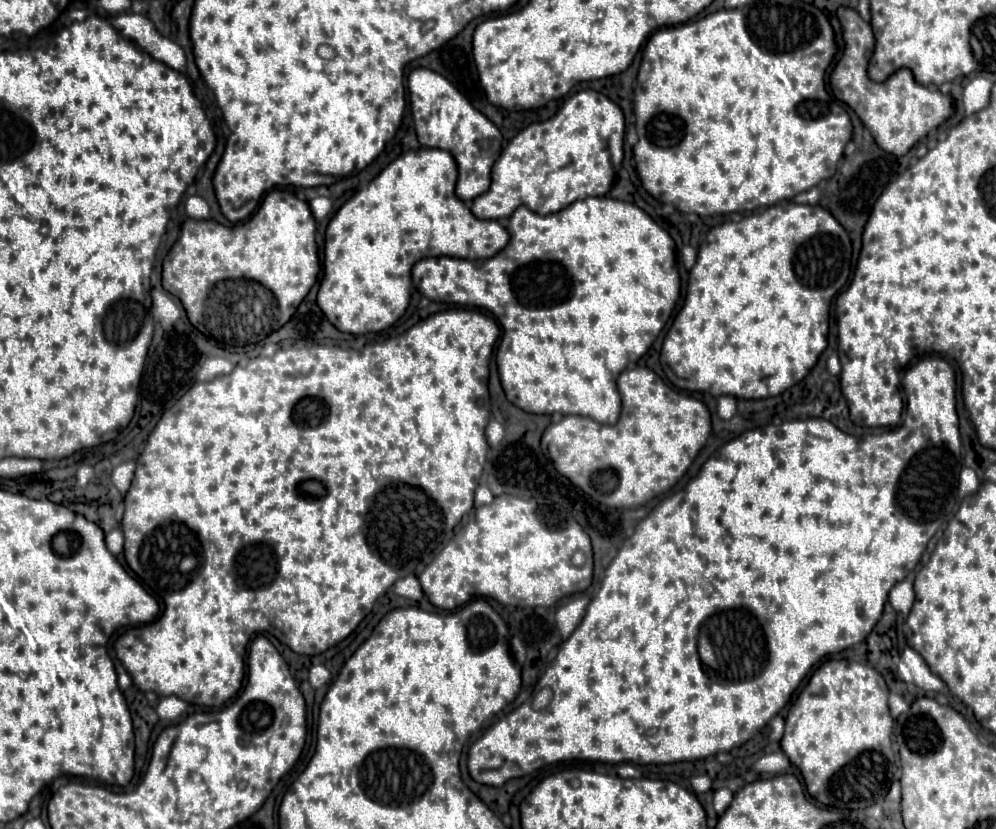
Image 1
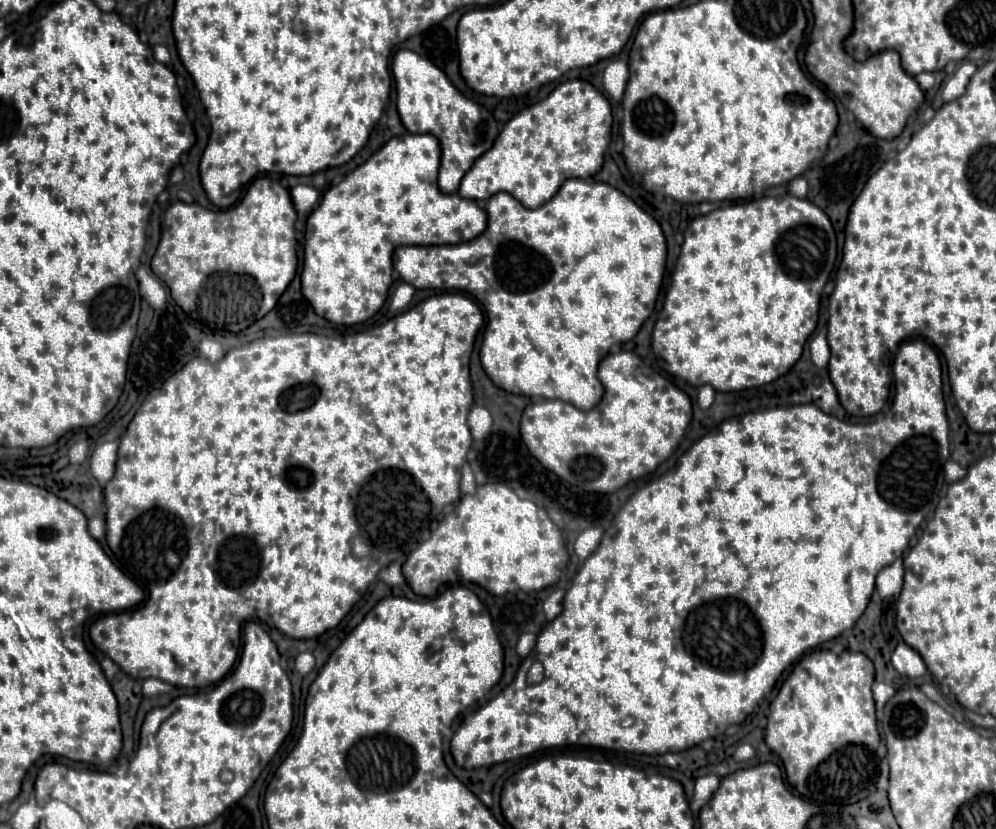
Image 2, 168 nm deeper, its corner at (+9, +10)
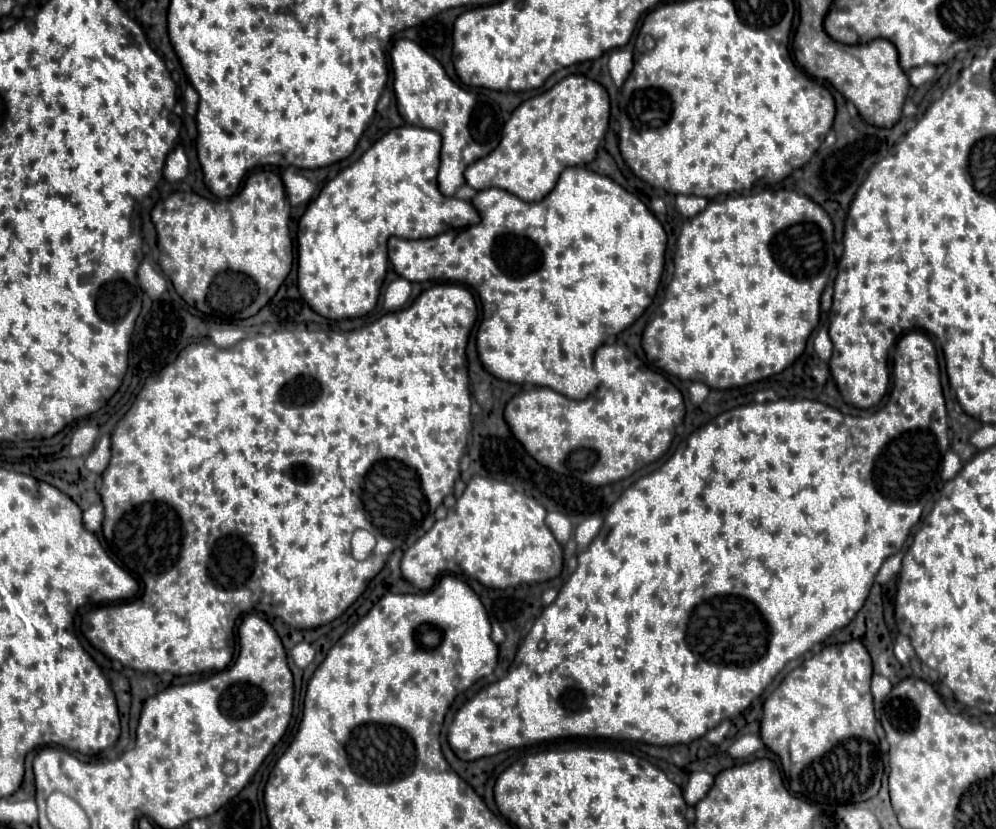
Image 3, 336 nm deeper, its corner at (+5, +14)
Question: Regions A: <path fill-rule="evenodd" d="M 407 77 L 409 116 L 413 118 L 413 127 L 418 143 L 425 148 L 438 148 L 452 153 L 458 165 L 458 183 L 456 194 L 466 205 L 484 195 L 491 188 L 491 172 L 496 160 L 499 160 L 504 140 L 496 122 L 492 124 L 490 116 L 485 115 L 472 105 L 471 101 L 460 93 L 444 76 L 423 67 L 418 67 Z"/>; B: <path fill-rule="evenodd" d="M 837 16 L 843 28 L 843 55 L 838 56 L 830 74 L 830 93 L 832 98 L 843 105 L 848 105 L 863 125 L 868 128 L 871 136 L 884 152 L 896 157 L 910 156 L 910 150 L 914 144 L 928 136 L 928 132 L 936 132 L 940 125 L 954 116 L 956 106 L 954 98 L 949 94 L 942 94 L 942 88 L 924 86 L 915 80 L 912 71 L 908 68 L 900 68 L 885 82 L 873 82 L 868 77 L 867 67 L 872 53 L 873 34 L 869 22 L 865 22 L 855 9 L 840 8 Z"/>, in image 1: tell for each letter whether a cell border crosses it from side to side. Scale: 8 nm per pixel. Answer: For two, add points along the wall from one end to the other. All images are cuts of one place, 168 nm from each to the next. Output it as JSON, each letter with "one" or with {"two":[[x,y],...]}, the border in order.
{"A":"one","B":"one"}

